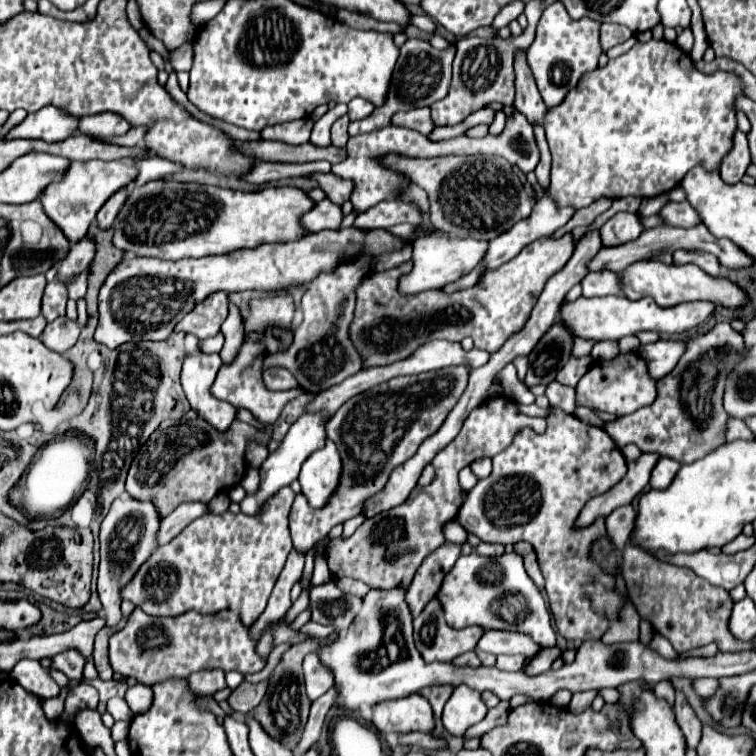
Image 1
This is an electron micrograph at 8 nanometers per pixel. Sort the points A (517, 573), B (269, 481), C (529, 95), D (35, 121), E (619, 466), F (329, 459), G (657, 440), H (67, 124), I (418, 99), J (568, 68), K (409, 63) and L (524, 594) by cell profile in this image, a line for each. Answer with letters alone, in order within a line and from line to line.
A L
B
C
D H
E
F
G
I K
J

